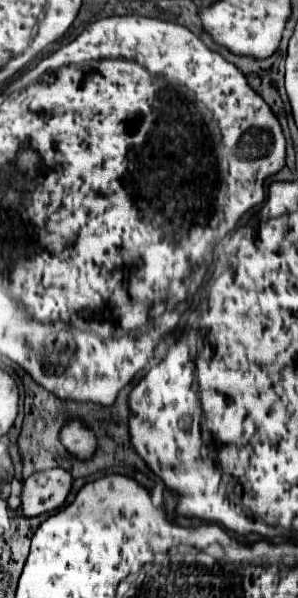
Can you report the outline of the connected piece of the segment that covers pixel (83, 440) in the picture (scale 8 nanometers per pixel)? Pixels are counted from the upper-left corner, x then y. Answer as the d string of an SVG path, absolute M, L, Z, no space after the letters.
M70 421L62 427L62 443L64 447L80 457L80 459L88 459L92 453L94 453L94 447L96 447L96 437L90 429L86 429L80 421Z

